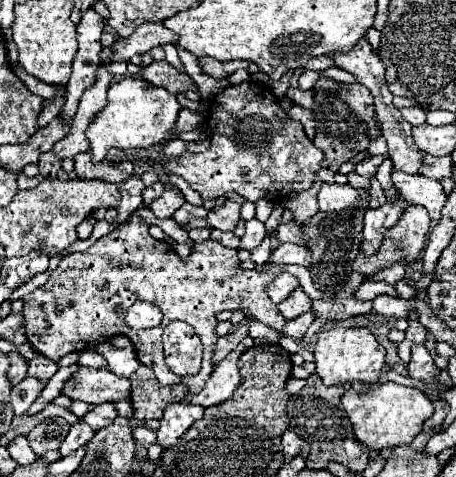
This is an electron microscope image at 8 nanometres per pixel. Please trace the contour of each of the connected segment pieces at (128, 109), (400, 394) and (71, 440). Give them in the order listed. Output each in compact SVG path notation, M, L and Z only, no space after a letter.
M124 77L110 85L106 107L92 117L86 137L90 141L90 157L94 163L100 163L112 147L118 149L134 149L134 147L150 147L172 139L170 129L174 129L174 121L178 117L180 105L172 93L162 87L150 85L138 77Z
M386 381L366 393L356 393L354 389L348 389L340 401L352 421L356 439L376 451L402 443L408 445L422 431L422 423L434 413L430 399L420 389L398 385L392 381Z
M80 421L80 423L74 425L74 427L70 427L66 439L60 443L60 449L58 449L60 457L66 457L66 455L70 455L72 451L76 451L78 447L86 445L86 441L88 441L92 435L94 435L94 429L90 429L84 421Z

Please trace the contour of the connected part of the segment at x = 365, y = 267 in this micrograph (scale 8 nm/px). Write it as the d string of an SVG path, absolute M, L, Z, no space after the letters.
M408 205L404 209L404 213L400 215L398 223L384 233L380 249L368 259L366 259L366 255L360 249L360 253L354 259L352 269L362 273L362 275L372 275L372 273L384 271L384 269L392 267L394 263L402 263L406 269L410 269L420 259L420 255L422 255L422 251L426 247L426 241L428 241L428 233L430 233L430 217L428 217L426 209L422 209L422 205Z

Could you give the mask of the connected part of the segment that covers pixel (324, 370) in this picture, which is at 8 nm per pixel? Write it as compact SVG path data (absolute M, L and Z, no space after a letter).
M334 327L318 333L316 349L314 349L314 363L316 375L326 385L344 385L346 381L362 381L362 383L376 383L380 371L384 367L386 349L378 343L376 335L366 327Z

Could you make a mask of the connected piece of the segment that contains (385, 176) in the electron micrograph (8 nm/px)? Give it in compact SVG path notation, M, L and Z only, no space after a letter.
M386 157L384 159L384 163L378 167L378 171L376 171L376 179L380 181L380 185L382 185L382 189L384 189L384 193L388 195L388 197L394 197L396 193L394 193L394 189L392 189L392 181L390 181L390 173L392 173L392 161Z

